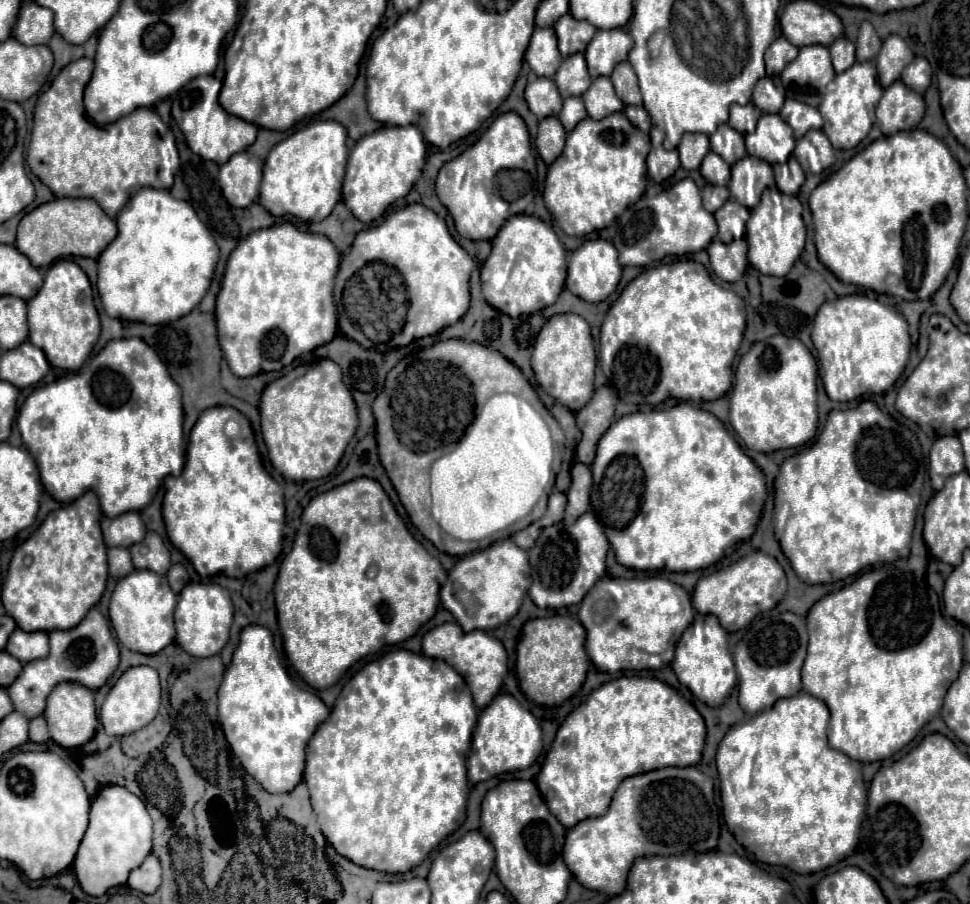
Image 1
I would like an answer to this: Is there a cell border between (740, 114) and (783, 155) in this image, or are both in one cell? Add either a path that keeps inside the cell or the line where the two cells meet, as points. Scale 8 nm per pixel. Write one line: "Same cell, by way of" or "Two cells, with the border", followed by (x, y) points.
Two cells, with the border (744, 136), (755, 132), (758, 120), (764, 114)

